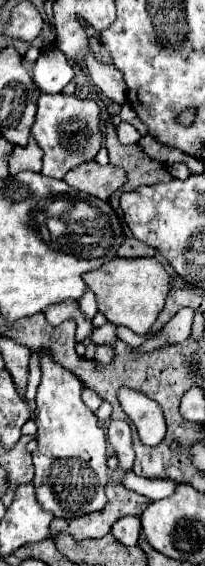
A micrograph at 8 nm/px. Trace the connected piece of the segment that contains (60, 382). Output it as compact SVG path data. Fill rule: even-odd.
M41 354L41 384L37 390L37 450L33 454L35 478L33 486L39 504L53 512L55 518L79 518L89 512L103 510L107 504L105 484L107 474L107 436L99 426L93 412L83 404L81 392L83 382L75 374L67 372L63 366L51 358L51 354Z

